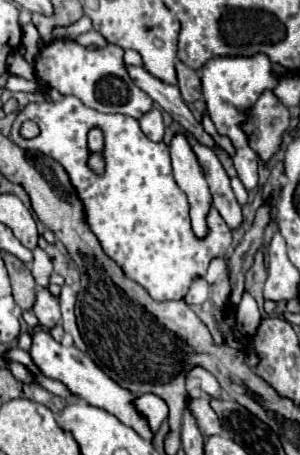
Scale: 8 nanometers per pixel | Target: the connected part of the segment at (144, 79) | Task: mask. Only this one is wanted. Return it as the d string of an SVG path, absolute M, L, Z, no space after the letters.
M126 66L130 78L134 80L134 84L138 88L142 88L154 102L158 102L184 130L192 132L192 136L202 142L208 148L214 148L214 140L206 134L206 130L202 128L200 122L196 122L196 118L192 116L192 112L188 110L188 106L184 104L178 86L166 84L158 78L154 78L148 70L144 70L142 66Z

